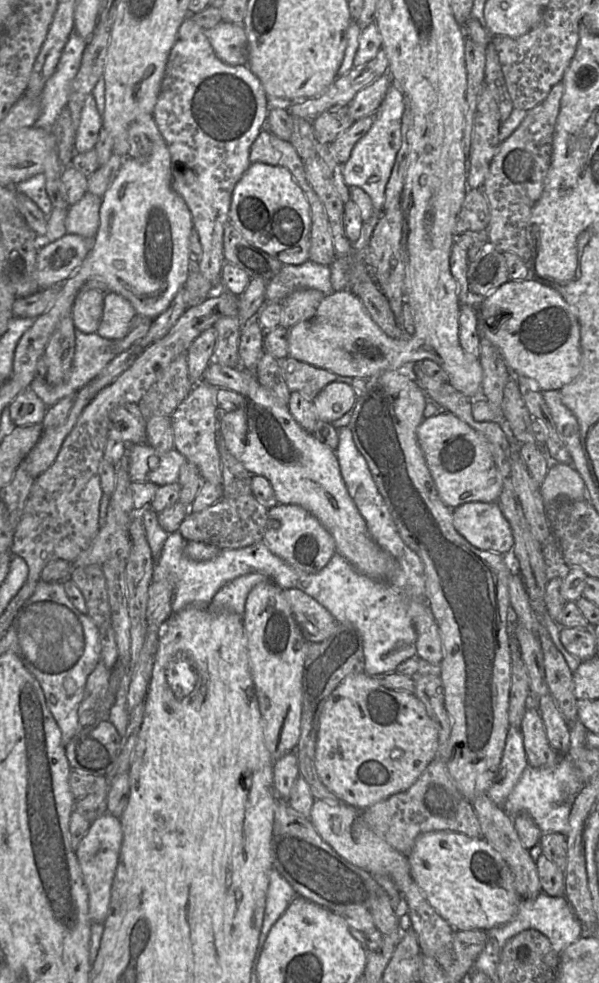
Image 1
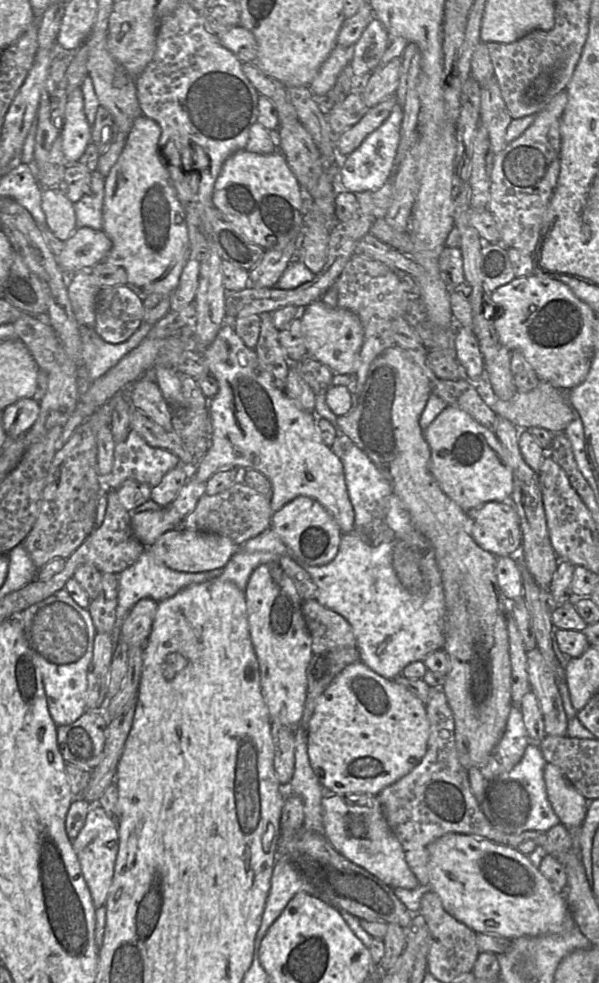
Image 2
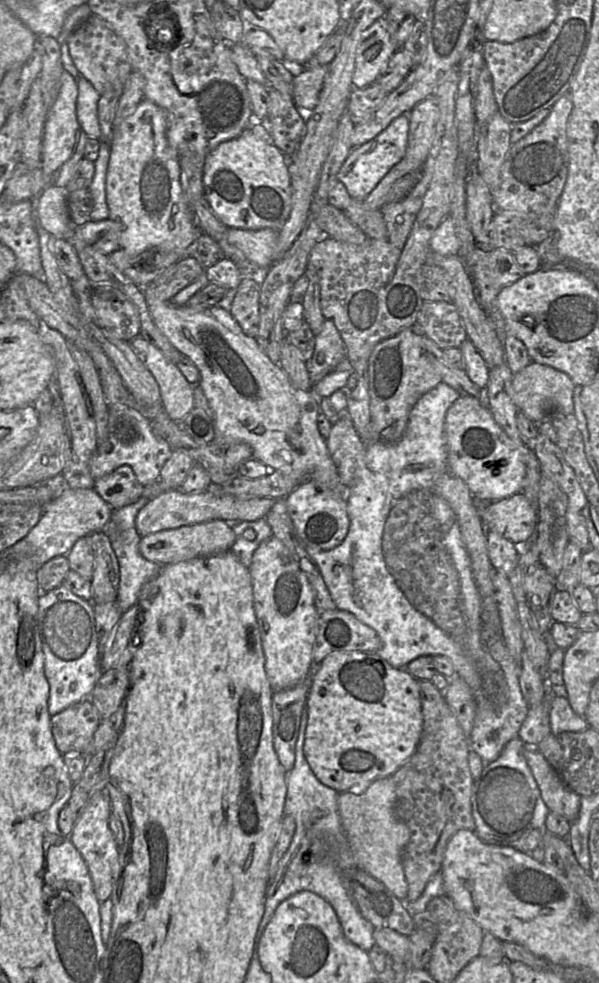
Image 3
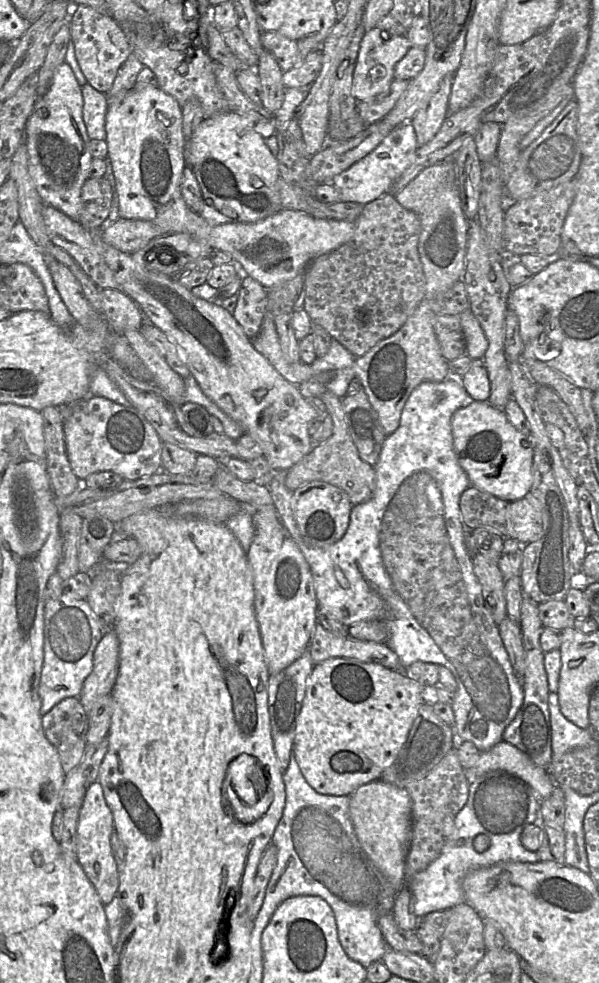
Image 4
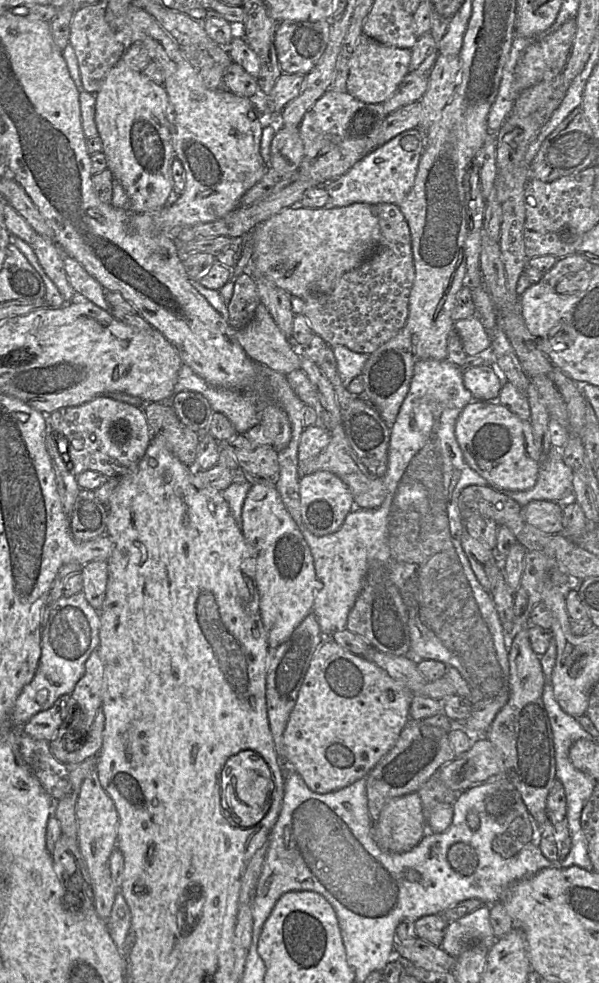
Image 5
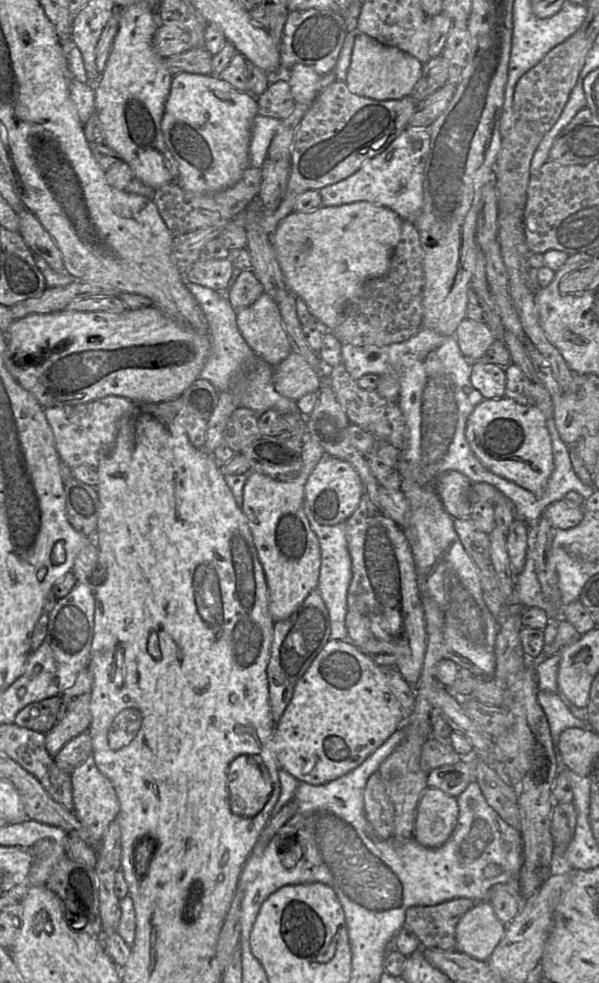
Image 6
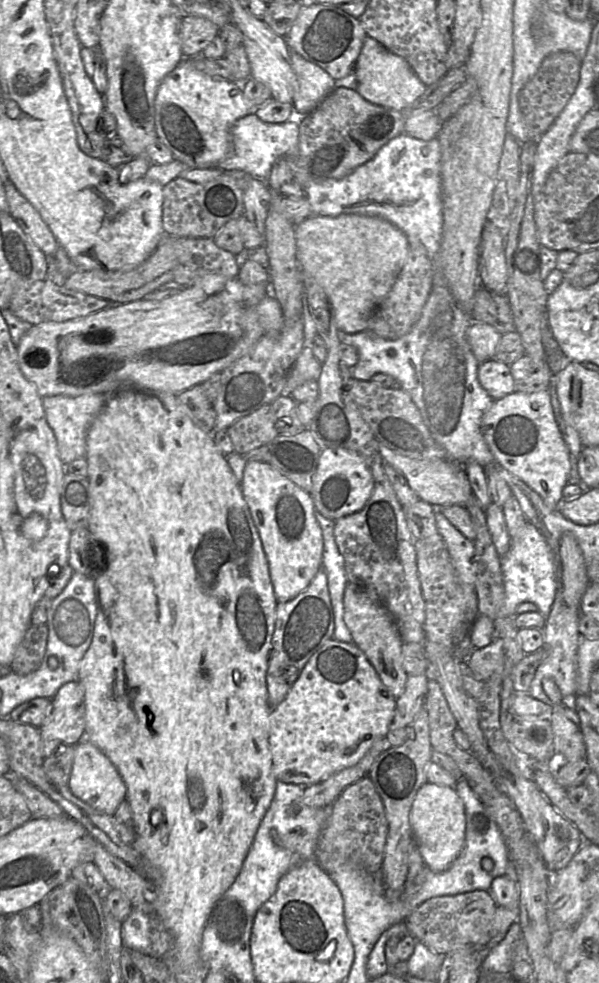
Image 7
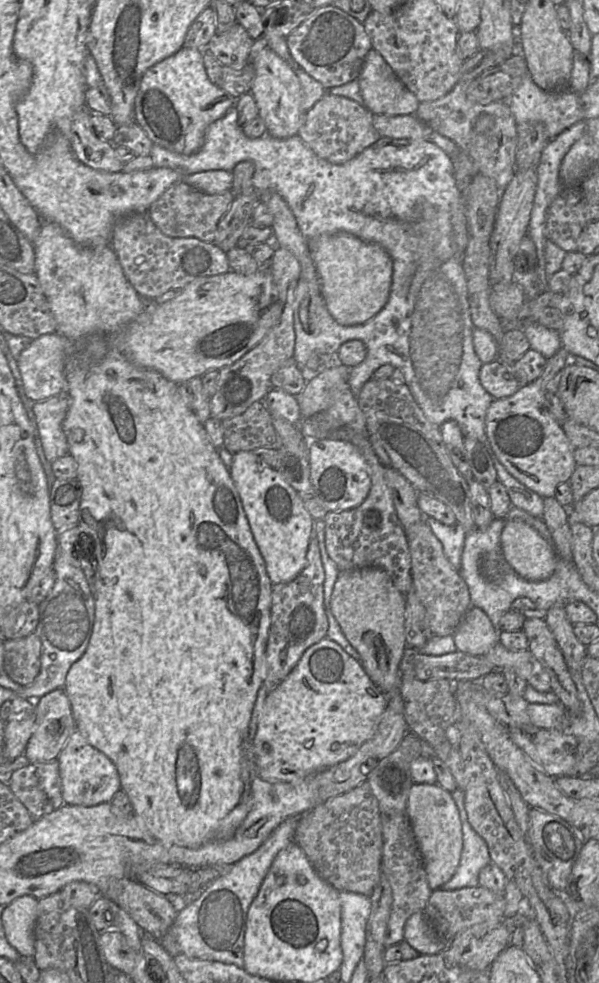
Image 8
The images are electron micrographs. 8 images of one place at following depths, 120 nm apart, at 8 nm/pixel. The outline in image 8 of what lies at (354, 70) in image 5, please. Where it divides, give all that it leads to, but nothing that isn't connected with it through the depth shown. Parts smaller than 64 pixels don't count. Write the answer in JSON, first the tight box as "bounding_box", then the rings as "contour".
{"bounding_box":[358,48,419,114],"contour":[[[374,48],[367,53],[358,79],[364,106],[373,114],[415,114],[419,100]]]}

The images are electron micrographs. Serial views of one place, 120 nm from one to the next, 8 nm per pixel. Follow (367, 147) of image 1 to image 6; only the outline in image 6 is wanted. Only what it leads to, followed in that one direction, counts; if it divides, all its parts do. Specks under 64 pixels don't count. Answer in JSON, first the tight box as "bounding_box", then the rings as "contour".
{"bounding_box":[321,127,429,223],"contour":[[[407,127],[385,150],[365,161],[354,174],[321,188],[322,206],[367,201],[389,208],[402,220],[413,223],[423,205],[423,177],[429,150],[429,129]]]}

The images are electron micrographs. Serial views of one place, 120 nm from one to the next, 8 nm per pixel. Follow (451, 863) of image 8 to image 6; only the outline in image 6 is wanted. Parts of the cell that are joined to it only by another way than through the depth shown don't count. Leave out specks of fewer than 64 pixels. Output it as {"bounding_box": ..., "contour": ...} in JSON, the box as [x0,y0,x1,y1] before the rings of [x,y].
{"bounding_box":[413,787,458,847],"contour":[[[427,787],[417,806],[413,838],[424,847],[440,847],[453,834],[458,816],[455,797]]]}

